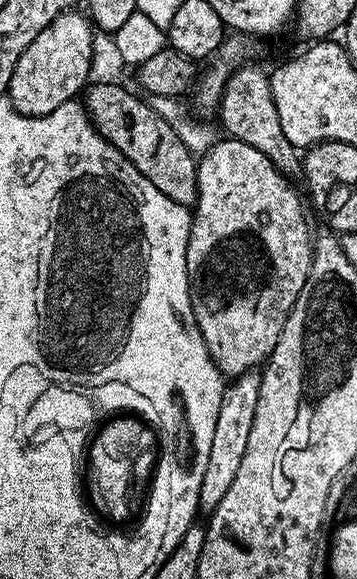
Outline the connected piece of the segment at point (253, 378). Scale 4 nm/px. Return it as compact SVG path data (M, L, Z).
M257 371L246 372L233 377L222 389L220 415L216 418L216 431L212 434L212 450L208 453L208 466L204 466L204 480L200 482L199 509L209 514L228 494L240 462L244 462L244 449L248 447L248 438L252 431L252 422L256 418L256 402L260 402L261 375Z

